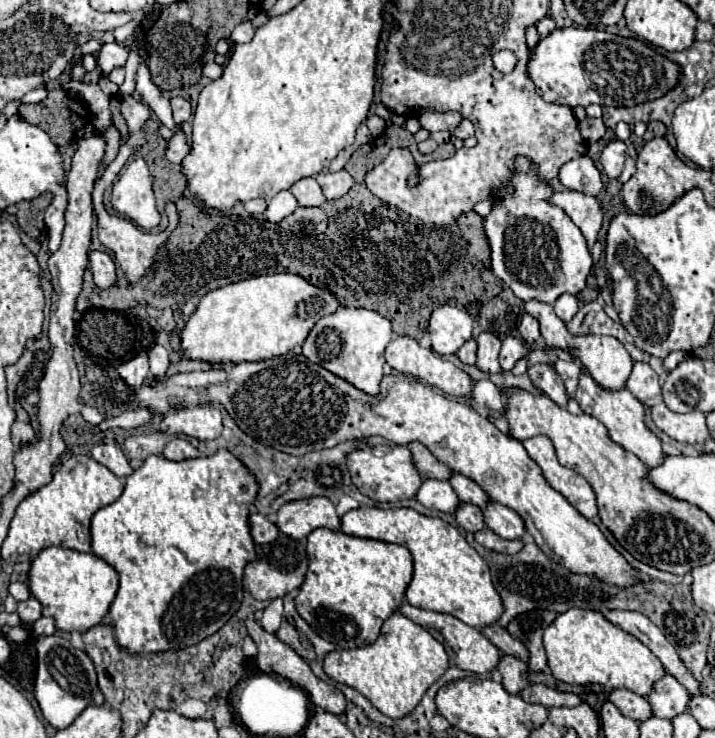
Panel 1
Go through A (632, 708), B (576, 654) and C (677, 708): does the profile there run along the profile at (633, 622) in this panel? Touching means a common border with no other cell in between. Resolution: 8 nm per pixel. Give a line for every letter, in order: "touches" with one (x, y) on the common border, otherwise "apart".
A: apart
B: touches (639, 641)
C: touches (679, 683)

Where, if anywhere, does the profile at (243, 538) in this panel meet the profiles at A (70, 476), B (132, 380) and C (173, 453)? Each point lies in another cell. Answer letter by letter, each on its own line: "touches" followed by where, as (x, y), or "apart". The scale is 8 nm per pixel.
A: touches (99, 509)
B: apart
C: touches (180, 459)

